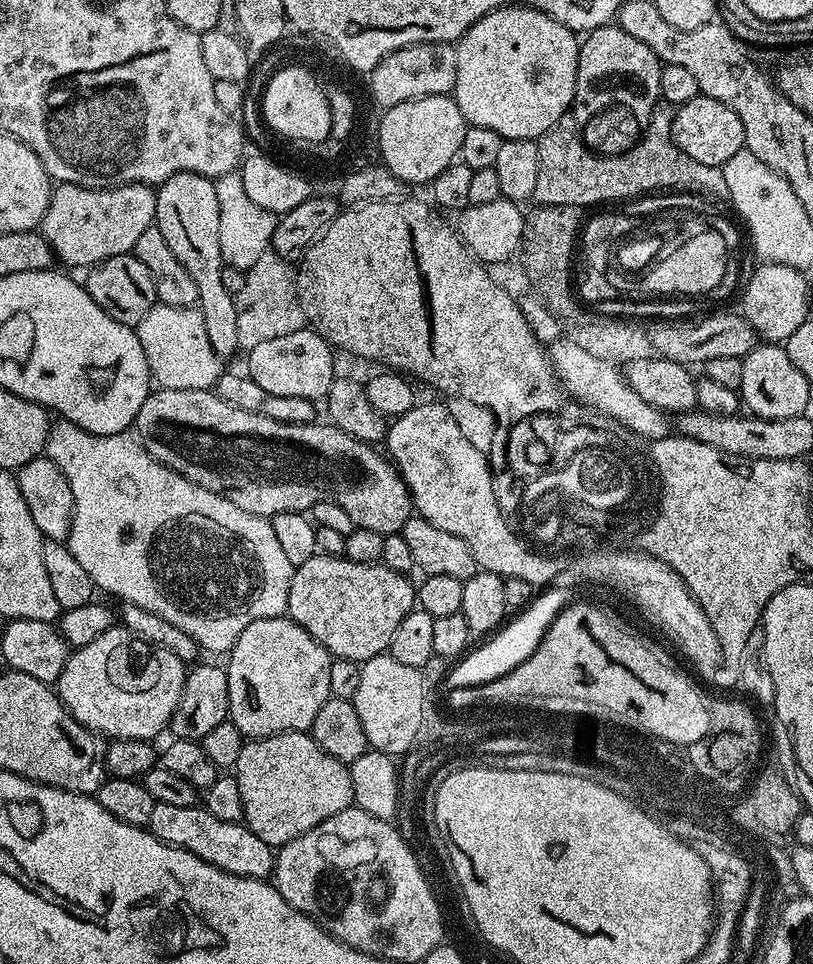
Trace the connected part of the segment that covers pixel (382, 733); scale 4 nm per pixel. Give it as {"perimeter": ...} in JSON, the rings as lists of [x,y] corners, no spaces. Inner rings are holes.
{"perimeter":[[[387,654],[363,661],[360,669],[362,679],[351,701],[354,710],[358,710],[362,730],[366,730],[368,747],[371,751],[393,758],[403,757],[411,752],[421,739],[420,731],[423,733],[426,728],[426,717],[420,710],[426,694],[424,673],[414,666],[405,666],[398,662],[398,658]]]}

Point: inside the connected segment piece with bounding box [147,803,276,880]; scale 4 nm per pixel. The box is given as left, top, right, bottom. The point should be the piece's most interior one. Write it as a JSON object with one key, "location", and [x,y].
{"location":[235,848]}

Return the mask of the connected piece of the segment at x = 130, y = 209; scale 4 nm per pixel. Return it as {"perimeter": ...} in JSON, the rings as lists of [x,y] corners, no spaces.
{"perimeter":[[[57,183],[50,194],[50,202],[38,231],[51,246],[53,257],[65,264],[65,269],[84,270],[115,256],[129,255],[135,249],[138,237],[147,228],[153,227],[155,218],[156,194],[147,184],[87,188]]]}

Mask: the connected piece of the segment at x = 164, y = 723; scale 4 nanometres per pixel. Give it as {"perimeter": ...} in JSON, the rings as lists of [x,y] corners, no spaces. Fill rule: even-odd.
{"perimeter":[[[117,626],[106,630],[106,634],[94,638],[94,642],[75,649],[69,655],[62,674],[56,680],[54,691],[69,714],[92,732],[98,732],[112,740],[152,742],[163,728],[165,731],[172,723],[172,715],[182,694],[185,675],[185,661],[174,658],[170,650],[162,650],[158,646],[142,642],[142,638],[138,638],[127,628]]]}

